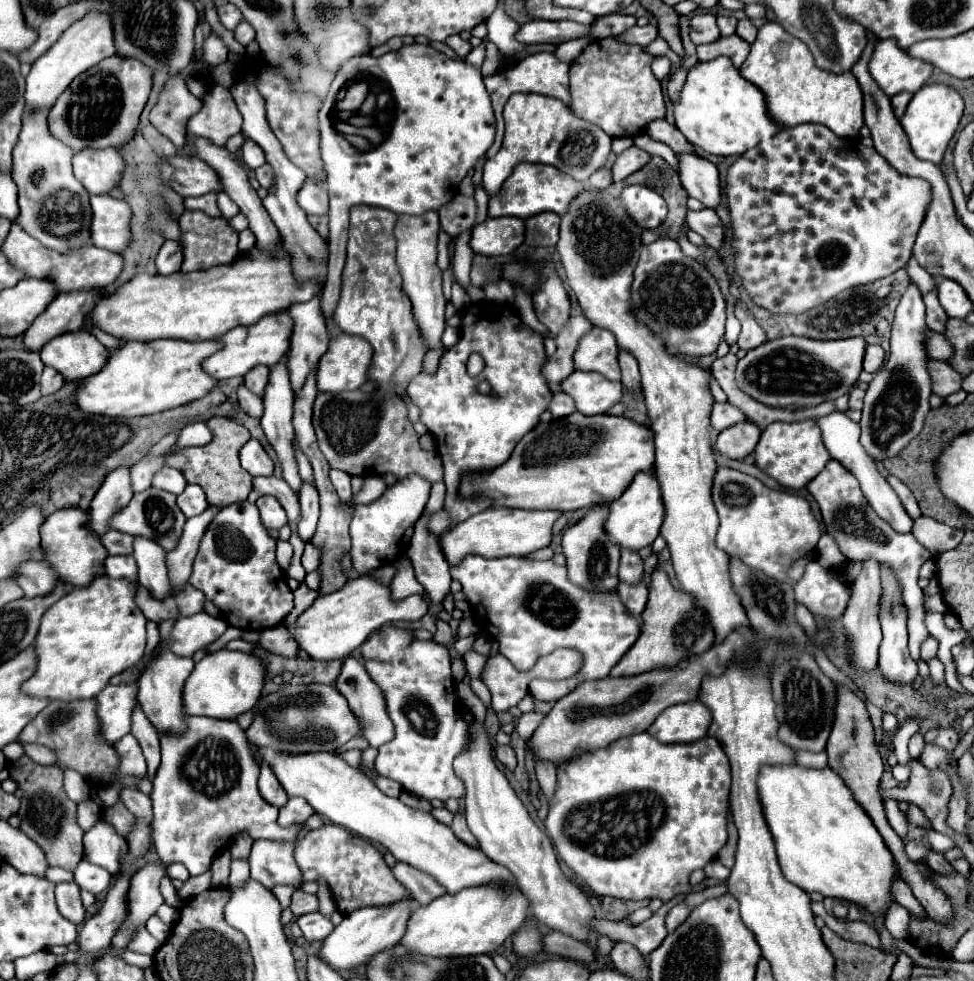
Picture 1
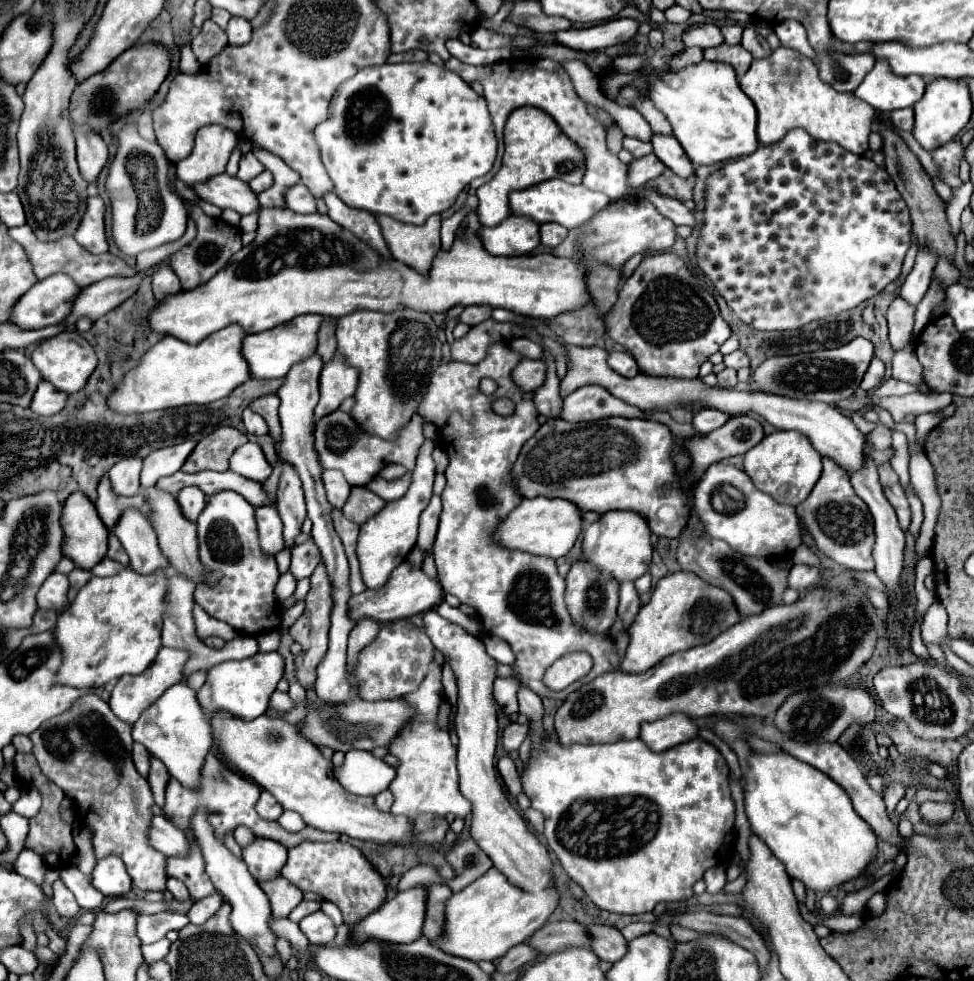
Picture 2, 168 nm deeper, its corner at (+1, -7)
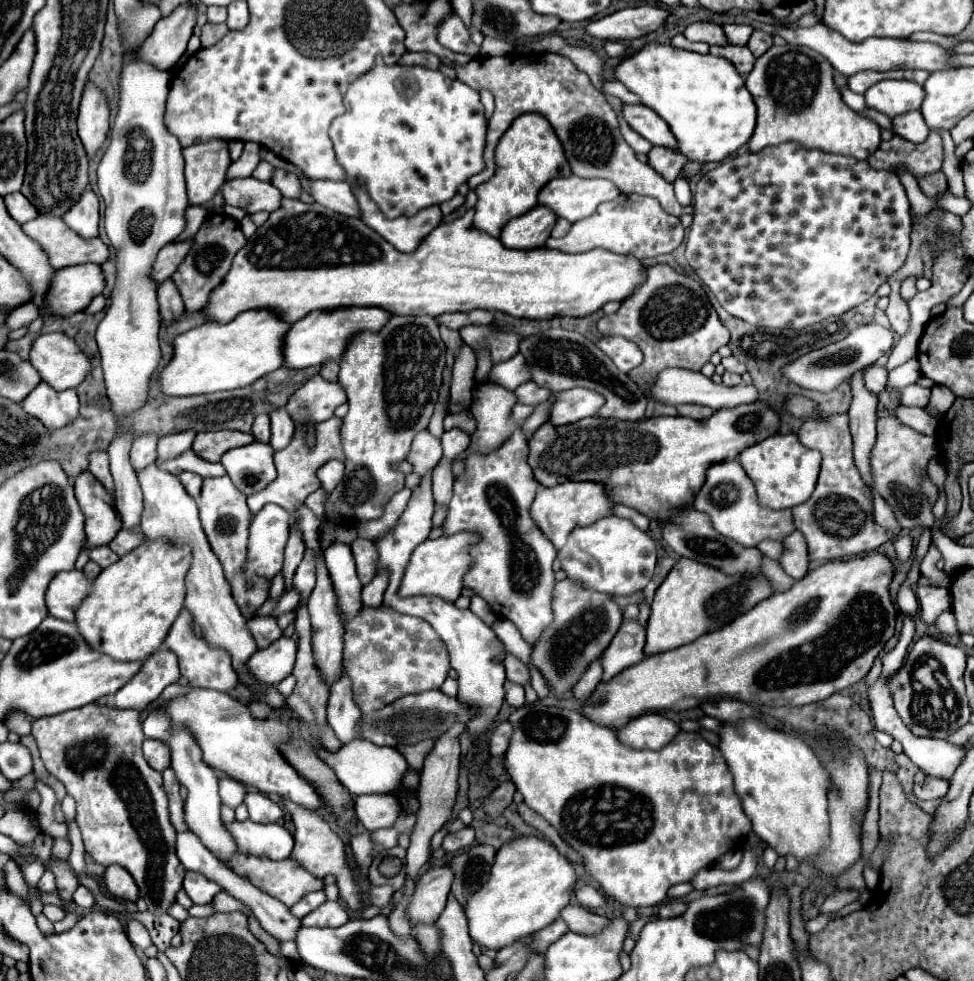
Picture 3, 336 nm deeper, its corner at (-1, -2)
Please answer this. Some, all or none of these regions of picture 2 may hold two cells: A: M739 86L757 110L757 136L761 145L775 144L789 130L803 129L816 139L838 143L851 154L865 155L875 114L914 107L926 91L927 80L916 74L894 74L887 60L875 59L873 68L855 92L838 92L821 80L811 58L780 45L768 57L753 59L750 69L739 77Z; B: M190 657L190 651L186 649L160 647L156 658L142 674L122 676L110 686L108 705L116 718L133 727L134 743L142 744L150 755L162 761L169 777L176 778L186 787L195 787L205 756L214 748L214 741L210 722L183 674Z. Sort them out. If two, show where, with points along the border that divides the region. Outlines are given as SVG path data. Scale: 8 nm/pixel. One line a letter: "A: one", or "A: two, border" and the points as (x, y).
A: two, border (852, 93), (865, 101), (877, 111)
B: two, border (184, 679), (182, 678), (170, 685), (150, 703), (139, 714), (133, 726)

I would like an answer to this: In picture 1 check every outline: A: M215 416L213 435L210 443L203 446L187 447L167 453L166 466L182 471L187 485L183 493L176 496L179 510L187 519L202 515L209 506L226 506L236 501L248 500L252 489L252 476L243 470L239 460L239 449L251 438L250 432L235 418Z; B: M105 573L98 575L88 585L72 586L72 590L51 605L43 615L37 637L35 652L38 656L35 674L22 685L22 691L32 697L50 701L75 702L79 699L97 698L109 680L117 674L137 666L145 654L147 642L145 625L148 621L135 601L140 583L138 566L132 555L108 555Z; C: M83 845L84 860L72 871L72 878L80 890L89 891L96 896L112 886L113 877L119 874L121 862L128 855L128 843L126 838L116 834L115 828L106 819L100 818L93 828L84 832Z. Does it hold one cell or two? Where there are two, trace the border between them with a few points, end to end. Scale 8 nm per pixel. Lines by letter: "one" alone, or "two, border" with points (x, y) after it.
A: two, border (188, 484), (198, 484), (210, 505)
B: two, border (105, 573), (116, 578), (136, 578)
C: two, border (84, 860), (105, 869), (112, 877)

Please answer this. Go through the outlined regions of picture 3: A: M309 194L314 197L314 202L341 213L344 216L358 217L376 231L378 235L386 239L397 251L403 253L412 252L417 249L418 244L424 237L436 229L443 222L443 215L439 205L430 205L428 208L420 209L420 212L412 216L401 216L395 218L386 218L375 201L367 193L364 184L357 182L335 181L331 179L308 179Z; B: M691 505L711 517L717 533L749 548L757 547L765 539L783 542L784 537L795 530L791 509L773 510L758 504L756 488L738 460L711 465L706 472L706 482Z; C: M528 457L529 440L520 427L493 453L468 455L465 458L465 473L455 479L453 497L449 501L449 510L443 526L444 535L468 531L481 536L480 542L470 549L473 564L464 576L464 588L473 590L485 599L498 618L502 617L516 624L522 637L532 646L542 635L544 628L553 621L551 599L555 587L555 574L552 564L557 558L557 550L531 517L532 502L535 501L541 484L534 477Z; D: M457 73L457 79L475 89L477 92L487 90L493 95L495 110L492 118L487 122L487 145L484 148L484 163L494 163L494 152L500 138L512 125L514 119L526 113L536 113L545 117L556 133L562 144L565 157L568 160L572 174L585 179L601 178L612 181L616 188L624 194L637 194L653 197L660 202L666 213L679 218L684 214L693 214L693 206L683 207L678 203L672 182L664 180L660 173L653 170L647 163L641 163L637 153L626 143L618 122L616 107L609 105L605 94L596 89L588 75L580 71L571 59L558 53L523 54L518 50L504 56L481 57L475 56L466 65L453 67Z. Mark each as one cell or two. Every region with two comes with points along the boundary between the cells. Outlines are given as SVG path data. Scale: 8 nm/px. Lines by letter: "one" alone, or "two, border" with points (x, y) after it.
A: two, border (350, 183), (350, 190), (359, 209), (359, 217)
B: one
C: one
D: one

